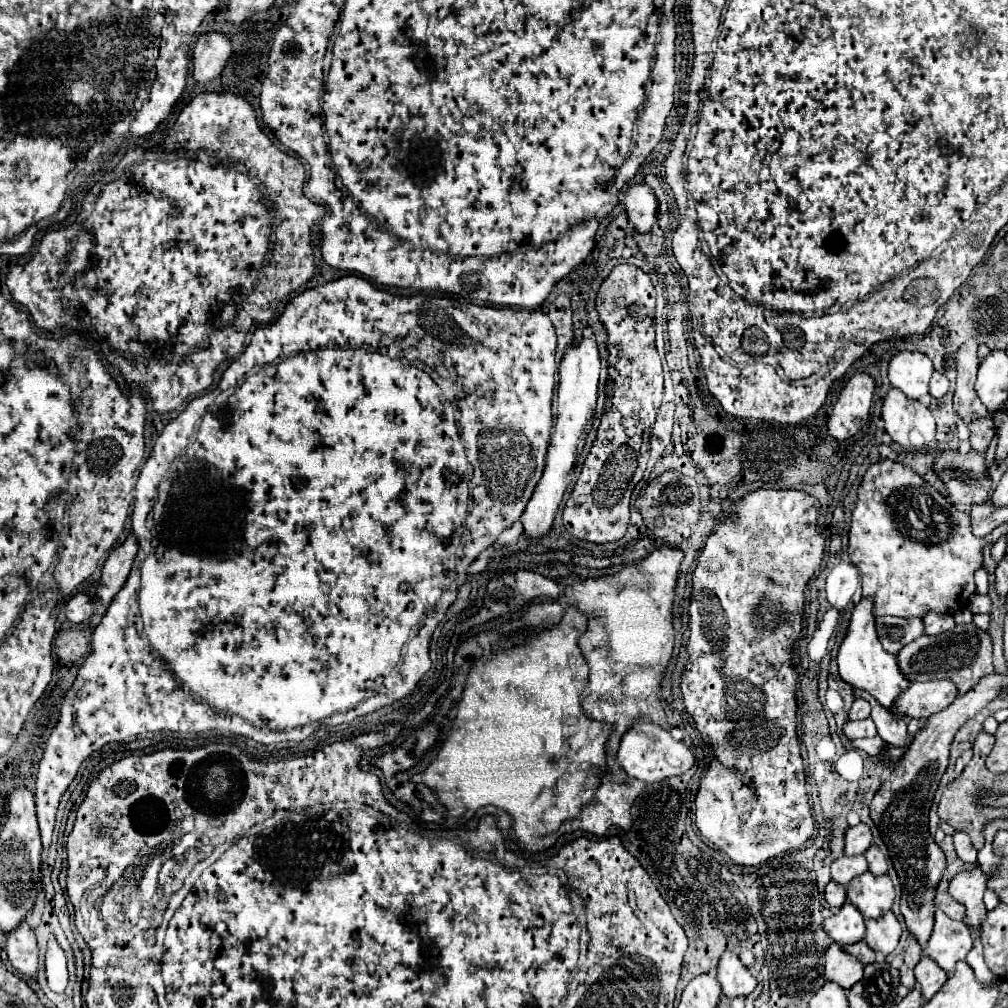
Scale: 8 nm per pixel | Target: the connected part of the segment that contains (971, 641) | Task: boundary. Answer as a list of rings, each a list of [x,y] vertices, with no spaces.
[[[955,625],[951,631],[945,631],[943,635],[921,635],[913,643],[907,643],[901,653],[897,653],[897,663],[901,673],[911,681],[929,681],[929,679],[949,679],[955,683],[957,693],[965,695],[981,677],[993,673],[993,661],[991,661],[991,639],[985,631],[981,631],[977,625]]]

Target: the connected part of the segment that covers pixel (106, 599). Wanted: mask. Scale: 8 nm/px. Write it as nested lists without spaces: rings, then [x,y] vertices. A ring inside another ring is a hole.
[[[131,533],[121,545],[117,545],[109,553],[109,557],[103,565],[101,583],[97,587],[97,601],[101,605],[109,605],[113,601],[113,597],[121,591],[121,587],[127,581],[127,575],[131,571],[137,551],[139,551],[139,543],[137,543],[137,537]]]

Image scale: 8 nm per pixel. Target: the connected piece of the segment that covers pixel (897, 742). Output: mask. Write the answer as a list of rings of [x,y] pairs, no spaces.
[[[853,689],[855,697],[867,699],[871,705],[871,719],[877,727],[879,737],[893,745],[893,747],[905,747],[905,737],[907,737],[907,721],[905,719],[895,719],[891,713],[887,713],[887,709],[883,705],[879,705],[867,691],[863,689]]]

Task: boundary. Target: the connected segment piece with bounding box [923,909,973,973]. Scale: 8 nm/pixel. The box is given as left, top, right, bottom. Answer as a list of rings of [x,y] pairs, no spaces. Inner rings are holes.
[[[941,909],[935,911],[935,927],[933,935],[923,949],[927,957],[931,957],[941,969],[952,973],[957,961],[965,959],[971,951],[971,933],[963,921],[953,921],[943,915]]]

